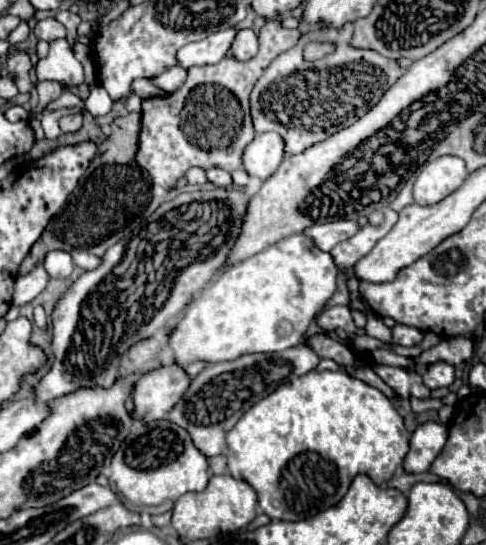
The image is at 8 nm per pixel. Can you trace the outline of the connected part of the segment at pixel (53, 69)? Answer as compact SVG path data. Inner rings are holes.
M66 39L50 41L48 55L36 65L38 81L56 81L62 89L78 87L84 81L84 71L80 61L74 57Z

